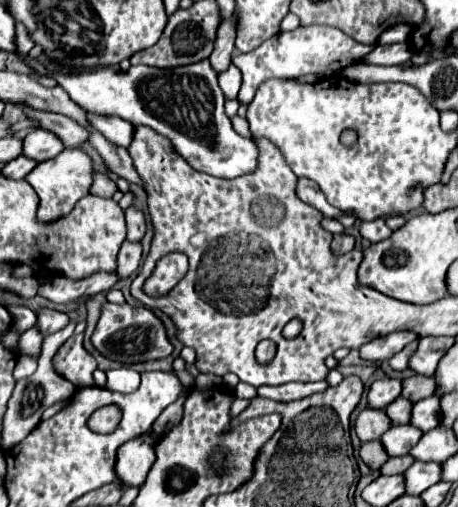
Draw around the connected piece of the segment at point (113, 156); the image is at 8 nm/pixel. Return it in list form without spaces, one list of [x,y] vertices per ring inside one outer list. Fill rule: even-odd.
[[[87,125],[87,131],[91,133],[91,141],[89,141],[89,143],[91,143],[91,145],[99,151],[99,155],[105,159],[109,171],[117,173],[119,177],[123,177],[123,179],[127,179],[127,181],[131,181],[131,183],[143,185],[141,179],[139,179],[139,175],[137,175],[135,169],[133,169],[133,161],[131,161],[131,157],[129,157],[129,153],[127,153],[125,147],[113,145],[113,143],[107,141],[99,131],[91,129],[91,125]]]

